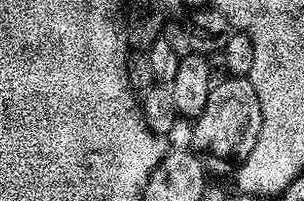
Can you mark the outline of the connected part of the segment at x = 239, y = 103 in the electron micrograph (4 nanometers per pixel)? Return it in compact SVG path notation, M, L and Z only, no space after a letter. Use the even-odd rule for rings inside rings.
M226 76L226 81L218 80L207 95L207 107L192 122L193 145L198 154L206 155L207 169L210 174L234 172L235 166L247 159L255 139L259 139L259 127L262 115L259 111L259 99L255 87L248 77Z

